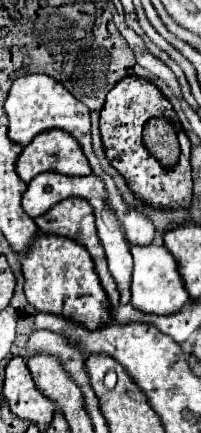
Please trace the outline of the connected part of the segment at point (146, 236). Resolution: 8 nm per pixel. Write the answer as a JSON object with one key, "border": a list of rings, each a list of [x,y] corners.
{"border":[[[109,194],[109,204],[111,204],[115,216],[121,222],[125,240],[131,246],[147,246],[147,244],[153,242],[155,228],[153,228],[153,224],[151,224],[149,218],[145,218],[139,212],[125,210],[125,202],[123,202],[123,198],[119,194]]]}

